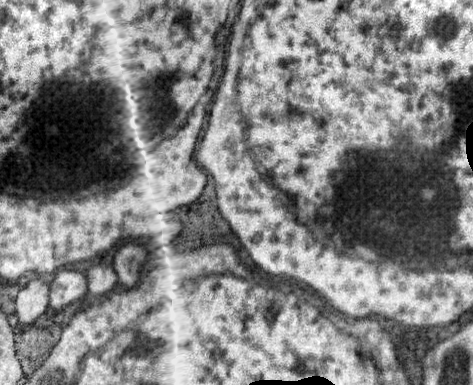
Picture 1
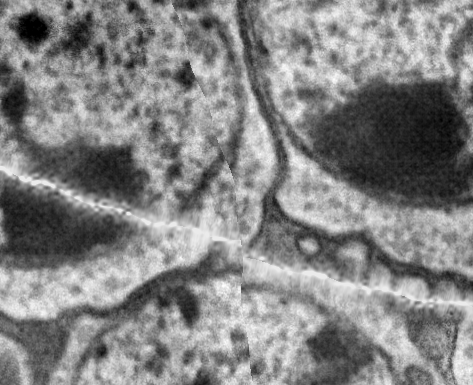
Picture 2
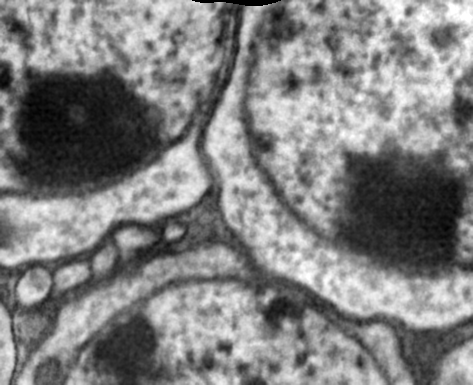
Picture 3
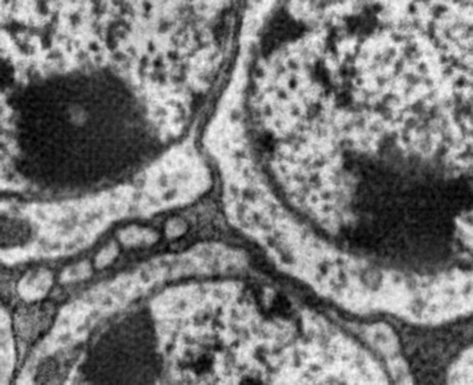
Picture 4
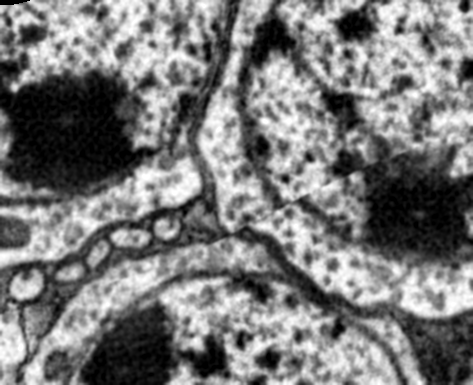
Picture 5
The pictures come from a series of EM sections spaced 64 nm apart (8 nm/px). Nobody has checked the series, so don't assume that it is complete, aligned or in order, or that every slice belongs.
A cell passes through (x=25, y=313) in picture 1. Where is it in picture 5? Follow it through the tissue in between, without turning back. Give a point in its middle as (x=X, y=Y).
(x=28, y=285)

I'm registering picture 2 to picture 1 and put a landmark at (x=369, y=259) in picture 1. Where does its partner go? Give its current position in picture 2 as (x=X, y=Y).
(x=91, y=255)

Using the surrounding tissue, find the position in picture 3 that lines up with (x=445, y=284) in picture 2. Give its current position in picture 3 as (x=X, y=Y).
(x=37, y=272)

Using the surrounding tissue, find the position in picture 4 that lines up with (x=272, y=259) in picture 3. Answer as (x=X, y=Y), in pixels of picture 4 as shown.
(x=272, y=259)

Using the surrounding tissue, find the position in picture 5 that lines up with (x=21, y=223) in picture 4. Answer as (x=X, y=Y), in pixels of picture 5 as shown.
(x=12, y=226)

